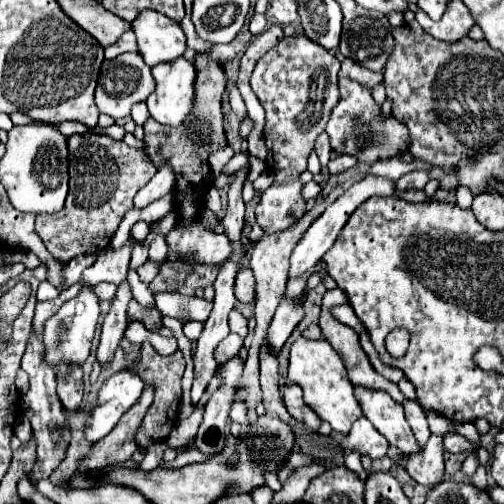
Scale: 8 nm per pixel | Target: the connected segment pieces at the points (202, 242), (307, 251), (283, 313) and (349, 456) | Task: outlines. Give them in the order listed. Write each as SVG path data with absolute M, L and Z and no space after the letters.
M195 222L189 228L173 228L165 236L169 252L177 254L181 260L185 256L193 256L197 264L221 264L229 254L229 242L225 234L213 234Z
M365 176L361 182L353 184L349 190L345 190L333 204L329 204L329 208L309 226L309 230L303 234L303 238L297 242L293 254L291 254L291 268L289 268L289 278L295 278L295 276L301 276L305 274L307 270L311 270L319 258L323 258L323 254L333 246L335 238L339 236L341 228L345 226L347 218L355 212L355 208L365 202L367 198L371 196L393 196L395 194L395 186L391 180L387 178L381 178L381 176Z
M281 300L273 316L273 324L269 326L269 338L267 338L269 346L275 352L281 350L281 346L285 344L285 340L289 338L289 334L293 332L293 328L299 324L301 318L303 318L303 308L295 306L295 300Z
M347 452L347 454L345 454L345 466L347 466L349 470L357 472L359 478L365 480L365 472L363 472L363 466L361 466L361 460L359 460L357 452Z

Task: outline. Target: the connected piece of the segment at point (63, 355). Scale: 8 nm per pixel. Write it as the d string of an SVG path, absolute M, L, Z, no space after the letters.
M83 286L81 292L67 300L47 322L43 328L43 344L45 344L45 362L57 368L57 364L85 364L91 354L91 340L97 330L97 322L101 316L101 306L95 290L91 286Z

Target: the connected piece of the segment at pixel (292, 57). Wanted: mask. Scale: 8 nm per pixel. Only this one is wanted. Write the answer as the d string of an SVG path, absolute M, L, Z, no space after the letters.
M305 34L281 38L281 44L261 56L255 64L251 88L265 108L263 134L269 148L266 163L275 174L273 184L263 192L255 208L257 222L267 234L289 228L305 214L305 200L301 198L303 182L299 180L299 174L307 168L315 138L325 130L329 114L337 104L337 74L339 60L317 42L307 40Z

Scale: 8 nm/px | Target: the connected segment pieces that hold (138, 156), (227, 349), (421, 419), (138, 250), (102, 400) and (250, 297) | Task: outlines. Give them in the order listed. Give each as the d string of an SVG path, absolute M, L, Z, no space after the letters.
M73 134L67 138L69 148L69 194L65 208L57 214L37 216L37 234L47 250L61 262L79 254L101 254L111 244L123 216L133 208L133 198L157 168L149 158L125 142L103 134Z
M229 334L225 340L221 340L221 344L215 348L213 356L217 360L217 364L223 364L225 360L229 360L231 356L235 356L243 346L243 340L237 334Z
M407 400L403 404L403 408L405 408L405 418L407 418L407 422L409 422L409 426L415 434L415 440L423 448L427 444L427 438L431 436L429 426L427 426L427 418L423 414L423 408L417 402L411 402L411 400Z
M135 246L133 248L133 254L131 254L131 264L129 264L129 270L137 270L141 264L147 262L147 250L143 246Z
M125 366L109 376L99 390L95 410L87 420L87 440L97 442L107 436L119 422L119 418L139 400L143 388L143 378L131 366Z
M241 268L235 280L235 296L239 302L253 302L255 300L255 276L251 268Z

